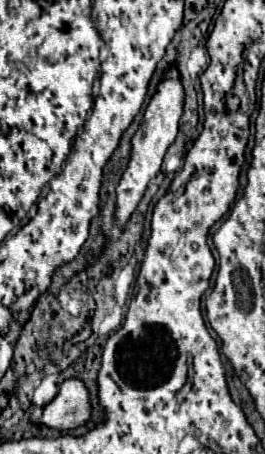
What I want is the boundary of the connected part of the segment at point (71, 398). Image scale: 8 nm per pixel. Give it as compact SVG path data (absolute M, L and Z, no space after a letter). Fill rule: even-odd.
M68 378L60 384L60 390L52 402L48 402L40 416L32 418L32 422L40 428L54 430L74 430L84 426L90 418L90 392L80 378Z

